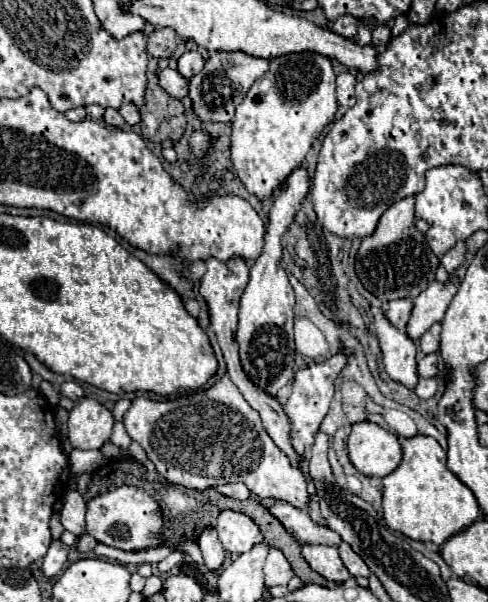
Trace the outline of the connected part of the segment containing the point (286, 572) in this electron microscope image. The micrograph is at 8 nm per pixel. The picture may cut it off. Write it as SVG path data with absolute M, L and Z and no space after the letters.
M271 548L265 562L265 586L287 586L293 576L295 574L285 554L277 548Z

